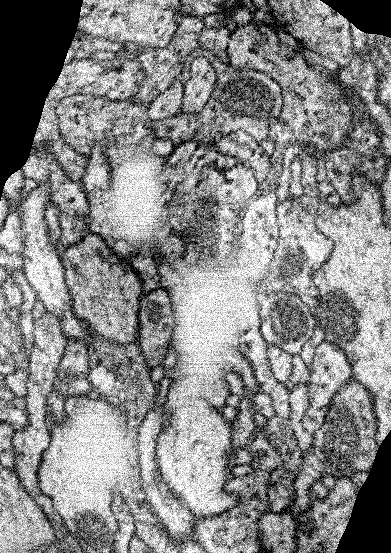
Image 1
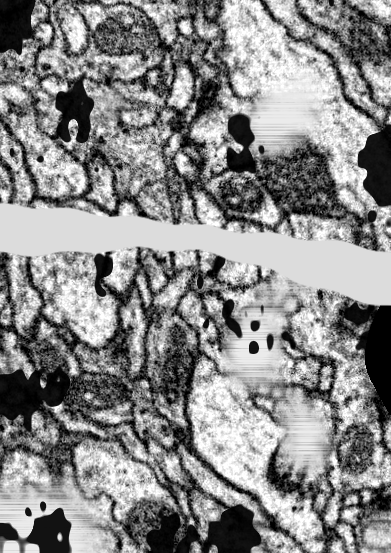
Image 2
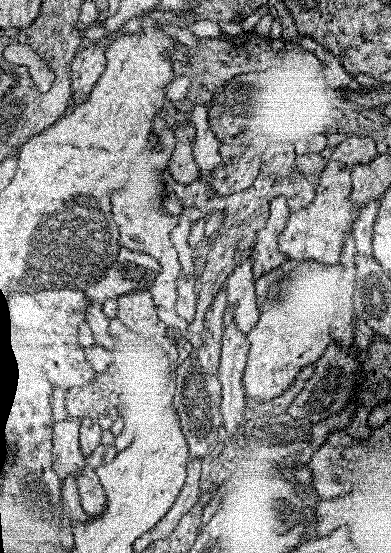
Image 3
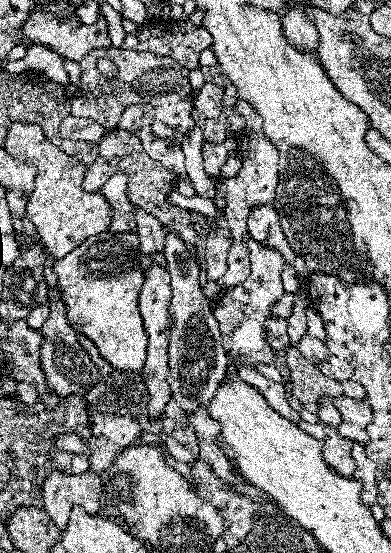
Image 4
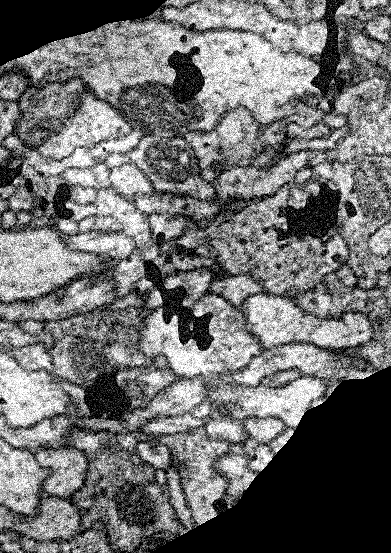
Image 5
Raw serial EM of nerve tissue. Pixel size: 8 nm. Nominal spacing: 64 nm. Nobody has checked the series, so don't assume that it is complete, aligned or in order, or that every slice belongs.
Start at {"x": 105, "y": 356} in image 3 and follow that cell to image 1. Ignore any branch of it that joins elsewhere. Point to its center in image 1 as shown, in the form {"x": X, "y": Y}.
{"x": 259, "y": 235}

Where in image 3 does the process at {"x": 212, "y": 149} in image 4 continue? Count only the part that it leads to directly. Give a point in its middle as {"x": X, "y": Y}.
{"x": 246, "y": 214}

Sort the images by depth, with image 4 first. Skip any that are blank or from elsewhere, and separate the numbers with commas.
4, 3, 2, 5, 1

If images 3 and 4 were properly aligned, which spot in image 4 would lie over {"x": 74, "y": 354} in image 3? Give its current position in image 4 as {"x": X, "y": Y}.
{"x": 333, "y": 351}

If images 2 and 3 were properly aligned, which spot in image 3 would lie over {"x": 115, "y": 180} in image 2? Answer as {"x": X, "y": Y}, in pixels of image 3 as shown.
{"x": 254, "y": 246}

